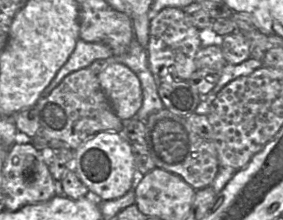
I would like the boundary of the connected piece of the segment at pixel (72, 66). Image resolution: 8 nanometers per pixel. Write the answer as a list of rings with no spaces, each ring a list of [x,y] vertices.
[[[79,38],[72,54],[44,89],[41,98],[48,96],[68,74],[87,68],[96,60],[109,57],[113,57],[113,52],[109,46],[102,43],[89,43]]]

